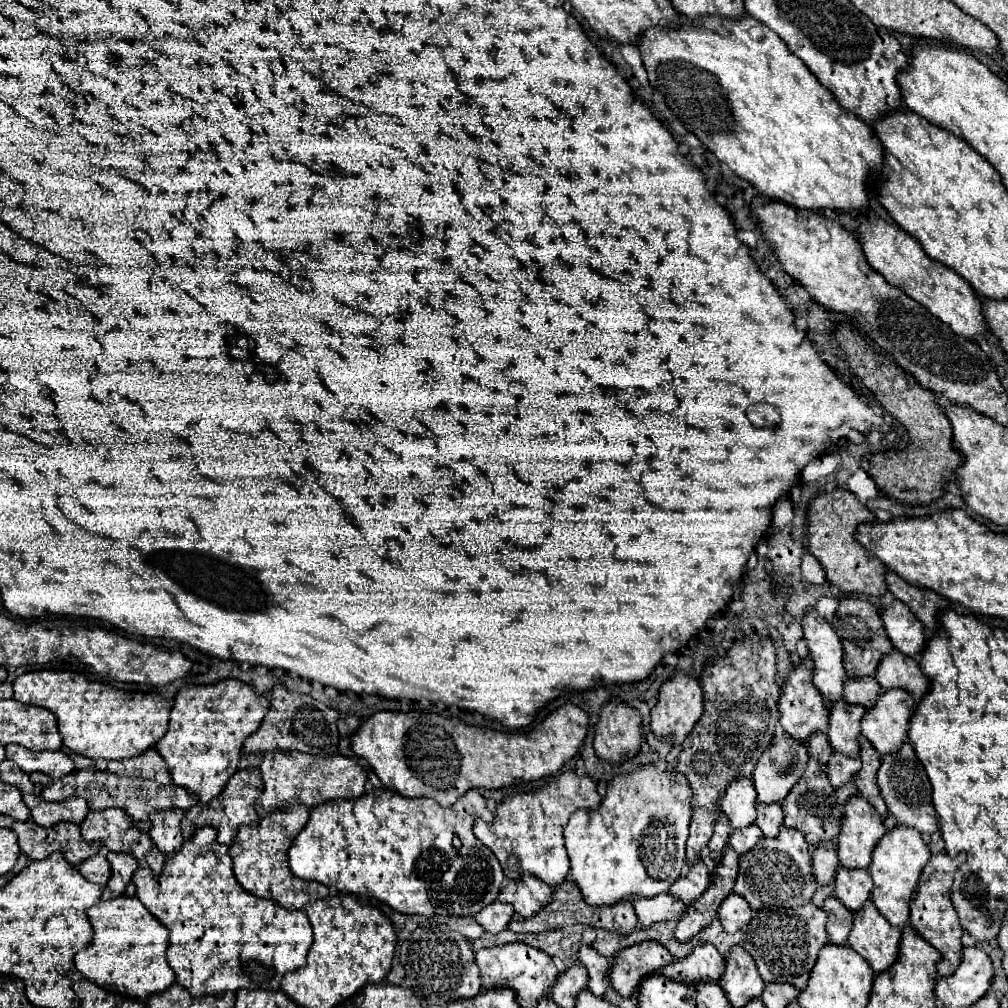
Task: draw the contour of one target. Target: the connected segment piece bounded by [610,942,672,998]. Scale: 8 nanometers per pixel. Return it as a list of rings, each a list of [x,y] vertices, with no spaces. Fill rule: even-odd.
[[[644,942],[638,946],[630,946],[616,954],[610,982],[620,996],[630,998],[640,988],[644,976],[658,974],[670,962],[672,954],[662,944]]]

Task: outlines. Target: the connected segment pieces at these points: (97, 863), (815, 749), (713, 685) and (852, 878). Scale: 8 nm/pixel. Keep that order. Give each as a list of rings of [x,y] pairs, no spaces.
[[[96,854],[96,856],[90,856],[88,860],[84,860],[78,866],[78,872],[86,880],[90,880],[94,884],[100,884],[100,886],[106,886],[106,882],[110,880],[110,864],[102,854]]]
[[[814,734],[814,736],[810,736],[810,740],[808,740],[808,754],[810,754],[810,758],[816,758],[818,762],[828,764],[832,752],[834,750],[832,750],[826,734]]]
[[[754,636],[754,640],[734,642],[734,646],[728,650],[724,658],[710,660],[700,676],[700,686],[704,692],[704,714],[700,722],[694,726],[690,736],[682,744],[682,752],[676,762],[676,770],[686,776],[690,788],[692,788],[692,824],[690,824],[690,836],[686,844],[686,864],[692,866],[700,850],[708,844],[714,832],[714,822],[720,814],[720,800],[728,788],[738,778],[752,778],[756,764],[764,752],[764,748],[774,738],[774,730],[778,724],[778,698],[780,690],[776,684],[776,650],[774,644],[768,638]]]
[[[840,868],[834,888],[836,888],[836,898],[850,910],[858,912],[862,904],[870,898],[872,892],[872,876],[868,870],[848,870]]]

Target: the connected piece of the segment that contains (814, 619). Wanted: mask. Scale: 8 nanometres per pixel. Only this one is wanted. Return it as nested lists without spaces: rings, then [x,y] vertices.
[[[808,608],[802,628],[814,660],[814,686],[828,702],[834,704],[842,700],[842,684],[848,680],[842,640],[814,608]]]

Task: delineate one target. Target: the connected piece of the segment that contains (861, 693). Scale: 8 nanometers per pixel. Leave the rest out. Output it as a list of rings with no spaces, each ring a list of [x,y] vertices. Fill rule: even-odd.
[[[868,676],[864,680],[848,680],[848,684],[844,684],[844,700],[848,704],[860,704],[864,708],[872,708],[880,694],[882,694],[880,684]]]

